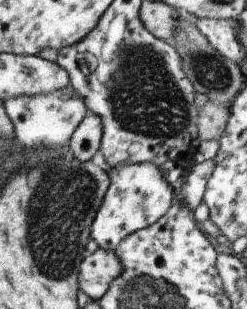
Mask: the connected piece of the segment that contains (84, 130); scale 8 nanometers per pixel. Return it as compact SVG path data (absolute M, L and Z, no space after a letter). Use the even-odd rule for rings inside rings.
M88 113L73 132L70 140L70 154L81 162L89 161L100 149L103 123L95 113Z

